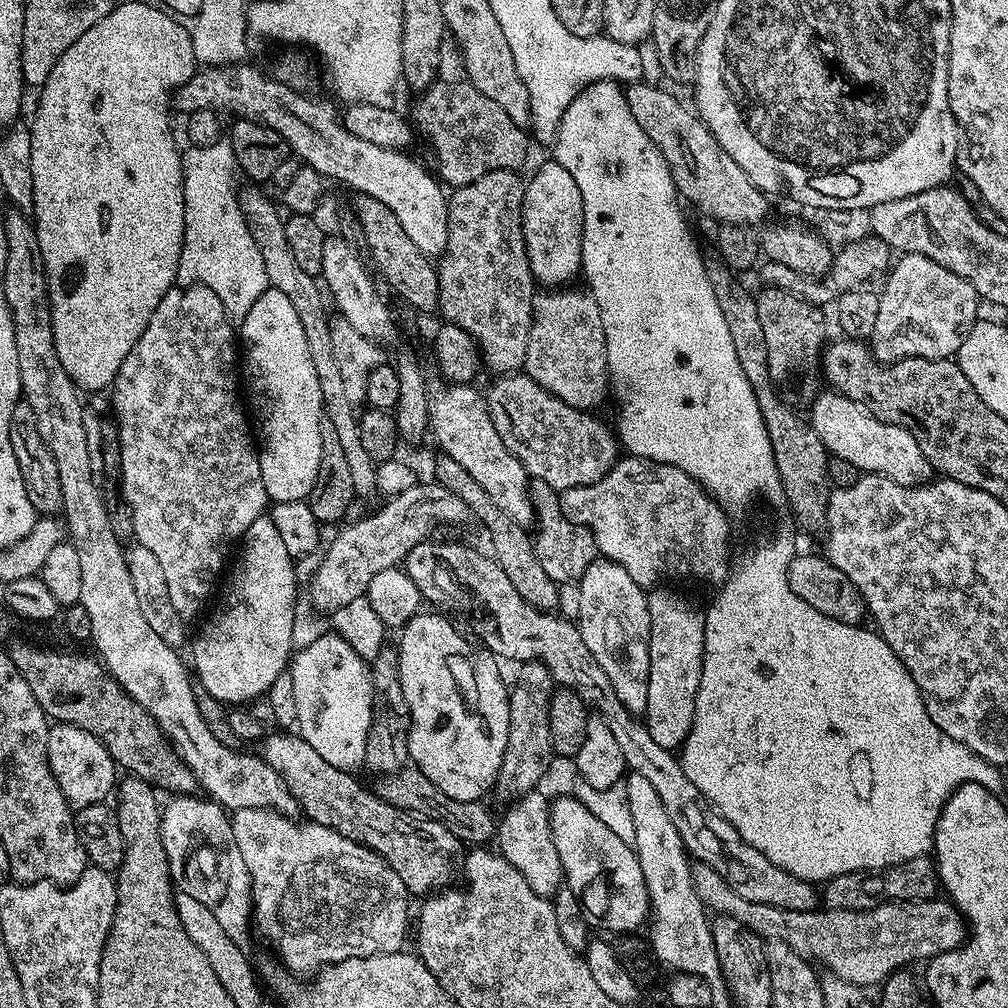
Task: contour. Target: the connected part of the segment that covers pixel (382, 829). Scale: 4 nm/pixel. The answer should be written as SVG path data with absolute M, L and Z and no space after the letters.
M280 730L265 736L268 737L264 740L262 759L282 778L292 797L300 803L300 812L308 815L305 817L311 823L332 828L378 853L394 870L394 874L402 878L413 897L424 898L435 894L447 889L455 881L452 879L458 876L462 841L446 825L390 806L373 789L371 792L363 788L352 772L343 772L330 766L330 762L321 758L314 746L310 746L310 742L298 734Z

